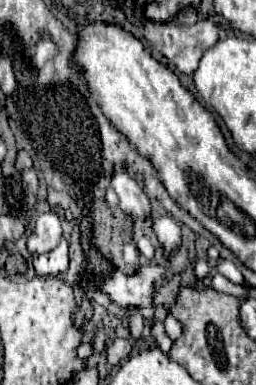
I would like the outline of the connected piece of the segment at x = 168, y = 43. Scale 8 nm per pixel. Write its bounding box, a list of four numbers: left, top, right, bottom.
[143,20,217,76]

